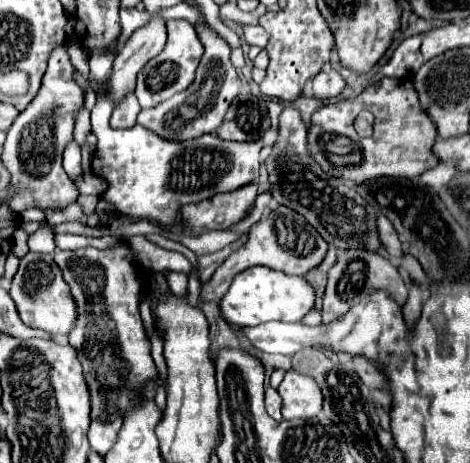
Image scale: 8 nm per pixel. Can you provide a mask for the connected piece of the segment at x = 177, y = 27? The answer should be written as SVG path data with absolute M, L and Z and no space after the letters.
M183 19L167 21L167 33L169 33L169 37L167 37L165 49L157 57L147 61L145 67L137 75L135 95L137 95L139 105L143 109L155 107L155 105L167 101L169 97L173 97L175 93L185 91L195 79L195 69L197 69L199 59L203 55L203 45L201 45L201 41L197 37L195 27L191 27L189 21L183 21Z

